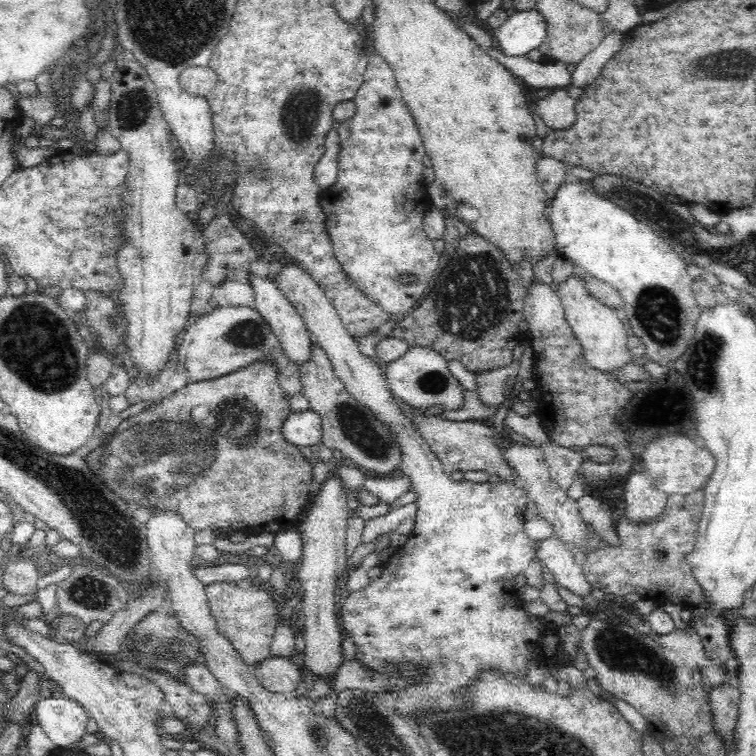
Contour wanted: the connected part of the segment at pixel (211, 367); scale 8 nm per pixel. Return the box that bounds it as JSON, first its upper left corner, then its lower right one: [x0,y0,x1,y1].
[178,306,284,383]

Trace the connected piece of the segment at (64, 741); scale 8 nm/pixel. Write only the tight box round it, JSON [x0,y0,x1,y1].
[33,696,89,751]

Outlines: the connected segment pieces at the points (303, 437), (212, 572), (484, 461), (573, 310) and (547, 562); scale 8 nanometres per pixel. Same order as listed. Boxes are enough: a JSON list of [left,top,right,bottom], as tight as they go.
[[282,409,322,446],[193,559,255,587],[410,408,518,482],[555,273,631,372],[535,536,592,599]]

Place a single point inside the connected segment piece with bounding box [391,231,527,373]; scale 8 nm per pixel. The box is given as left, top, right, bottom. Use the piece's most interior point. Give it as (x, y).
(471, 314)

